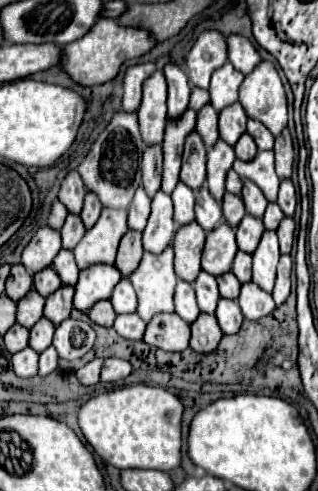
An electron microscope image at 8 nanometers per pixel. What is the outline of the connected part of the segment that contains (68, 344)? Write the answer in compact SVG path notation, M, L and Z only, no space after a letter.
M66 319L56 327L54 347L62 359L80 359L86 355L96 341L96 331L86 321Z

